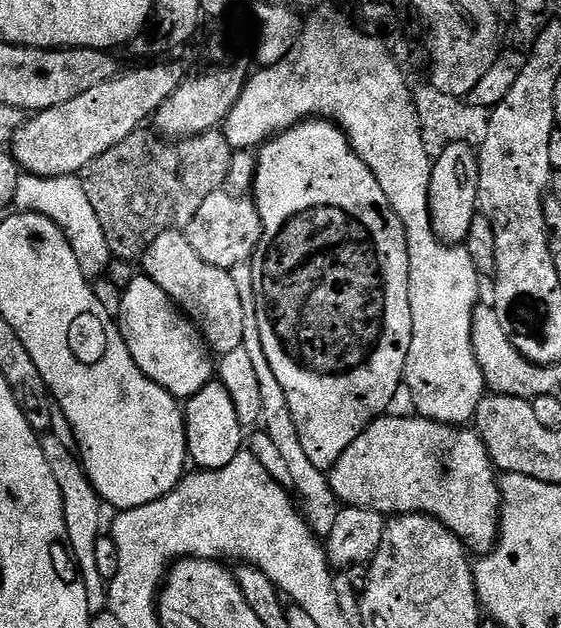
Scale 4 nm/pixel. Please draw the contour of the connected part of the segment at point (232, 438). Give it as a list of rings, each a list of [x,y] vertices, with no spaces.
[[[221,381],[210,382],[199,395],[192,396],[185,404],[184,414],[188,455],[195,468],[202,471],[222,470],[244,450],[244,426],[233,397]]]

